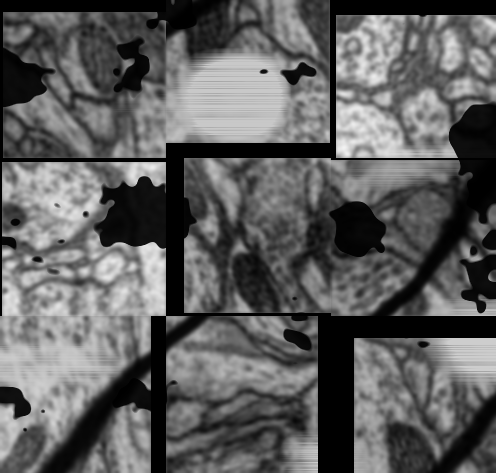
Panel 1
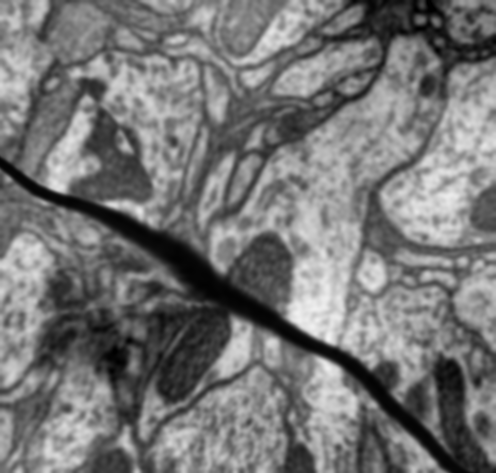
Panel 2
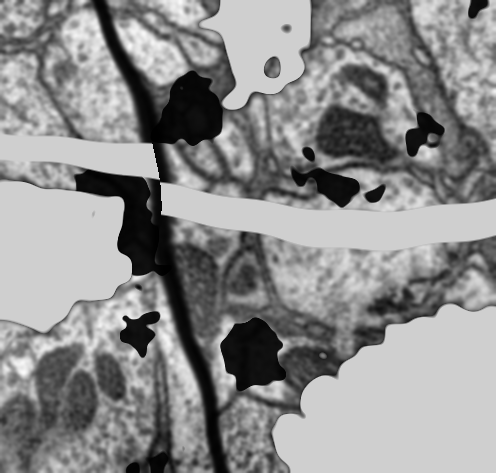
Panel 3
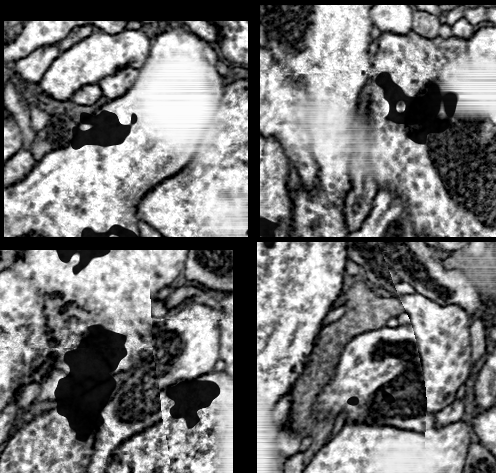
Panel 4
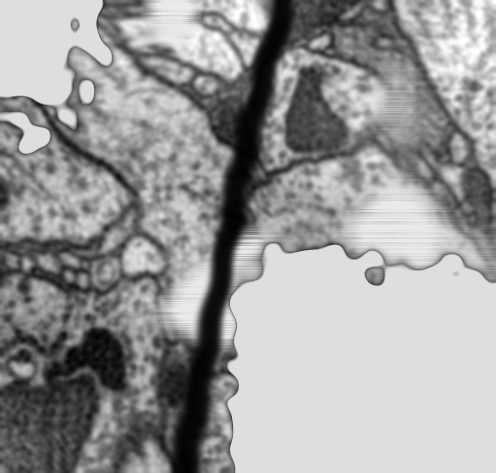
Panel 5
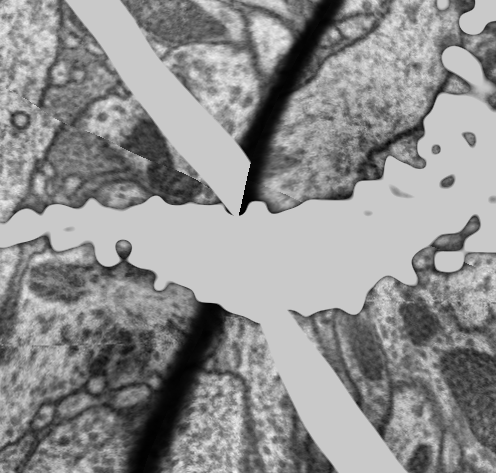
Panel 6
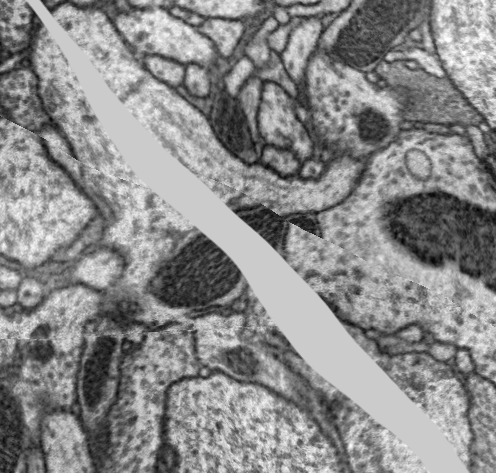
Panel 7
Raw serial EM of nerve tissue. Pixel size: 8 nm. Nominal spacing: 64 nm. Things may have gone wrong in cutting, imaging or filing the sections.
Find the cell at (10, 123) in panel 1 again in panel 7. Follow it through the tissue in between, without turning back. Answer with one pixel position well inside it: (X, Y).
(197, 83)

